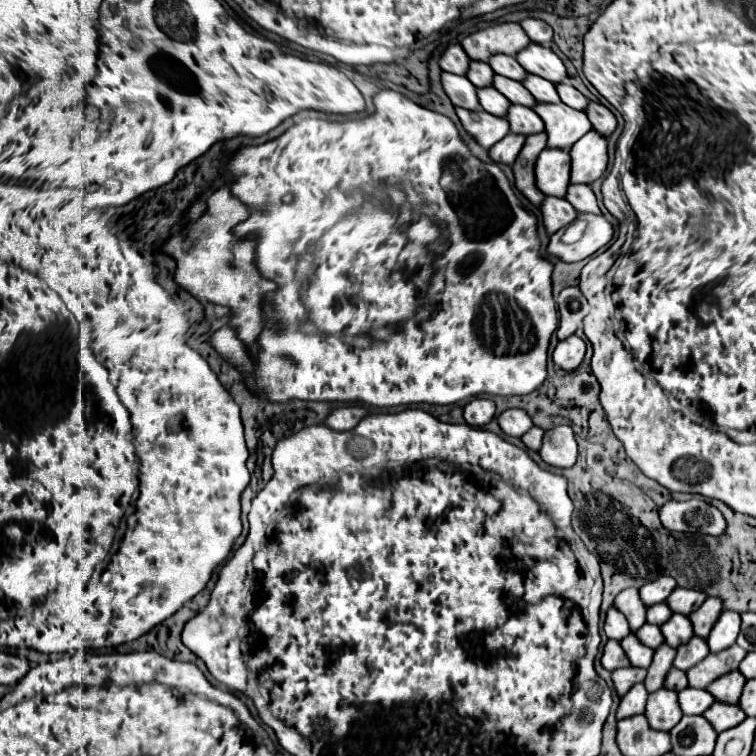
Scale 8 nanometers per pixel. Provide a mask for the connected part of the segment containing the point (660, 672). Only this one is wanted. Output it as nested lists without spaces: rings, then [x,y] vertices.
[[[662,644],[660,648],[656,648],[654,660],[648,668],[648,676],[644,680],[644,686],[646,686],[648,692],[656,692],[664,686],[664,680],[666,680],[666,674],[670,672],[670,668],[672,668],[674,656],[676,656],[676,650],[668,644]]]

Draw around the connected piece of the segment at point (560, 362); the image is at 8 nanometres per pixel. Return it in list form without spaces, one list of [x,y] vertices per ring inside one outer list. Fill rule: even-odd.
[[[576,334],[566,340],[560,340],[554,354],[552,354],[554,364],[564,370],[576,370],[584,358],[584,350],[586,350],[586,344]]]

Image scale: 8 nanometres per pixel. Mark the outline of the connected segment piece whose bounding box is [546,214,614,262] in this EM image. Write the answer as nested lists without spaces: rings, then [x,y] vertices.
[[[584,214],[580,218],[584,218],[588,224],[584,236],[574,244],[564,244],[560,240],[564,234],[564,228],[562,228],[550,236],[550,244],[546,248],[548,254],[552,254],[564,262],[578,262],[578,260],[592,256],[598,248],[602,248],[606,242],[610,242],[614,230],[612,230],[612,224],[604,216]]]

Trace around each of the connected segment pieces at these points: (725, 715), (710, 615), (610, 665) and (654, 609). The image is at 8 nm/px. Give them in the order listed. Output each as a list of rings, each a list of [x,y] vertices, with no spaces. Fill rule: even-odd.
[[[714,702],[708,708],[708,712],[704,712],[704,716],[714,726],[716,732],[724,732],[728,728],[734,728],[746,718],[744,710],[738,704],[732,706],[732,704],[726,704],[726,702]]]
[[[706,598],[706,602],[696,612],[690,614],[690,620],[694,624],[694,634],[702,636],[702,638],[708,638],[716,620],[720,618],[722,610],[724,610],[724,606],[718,598]]]
[[[608,640],[606,646],[604,646],[604,654],[602,654],[602,666],[612,672],[612,670],[624,668],[628,664],[630,662],[628,662],[624,650],[620,648],[620,642],[618,640]]]
[[[654,604],[648,608],[648,624],[658,624],[662,626],[664,622],[668,622],[672,616],[672,610],[668,608],[668,604]]]

